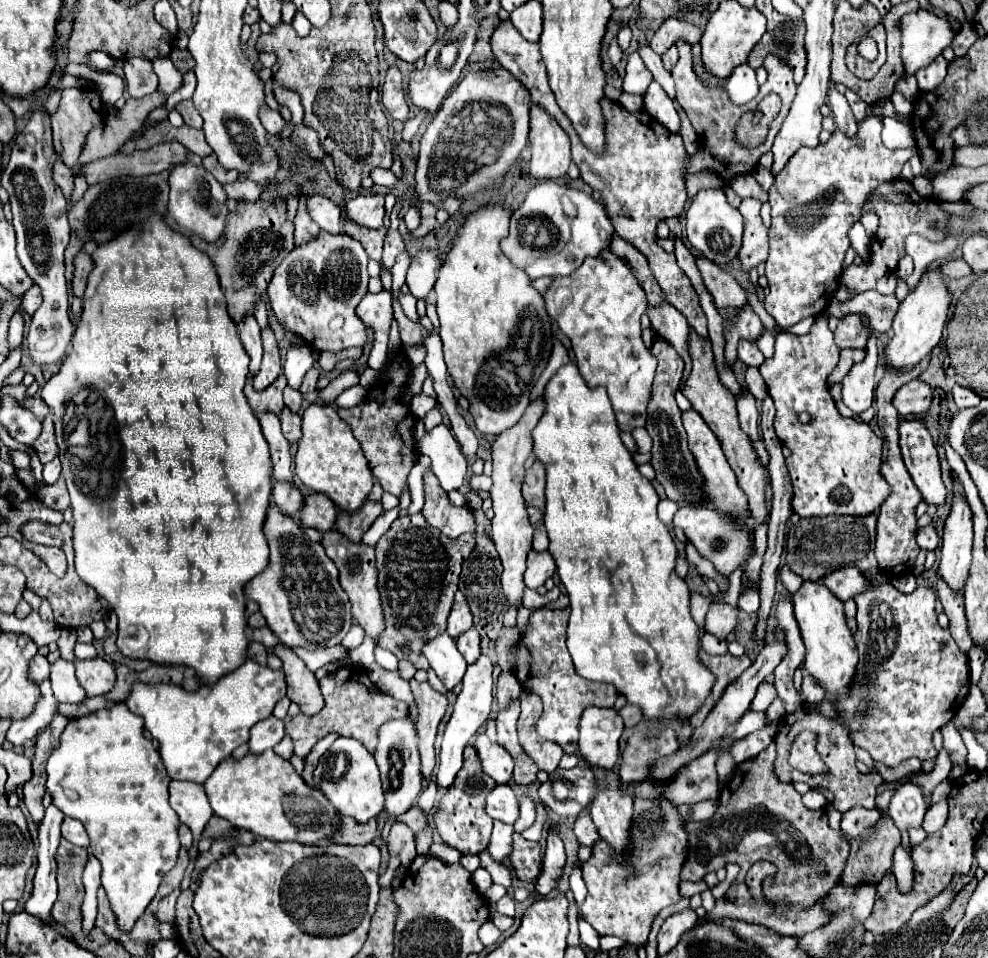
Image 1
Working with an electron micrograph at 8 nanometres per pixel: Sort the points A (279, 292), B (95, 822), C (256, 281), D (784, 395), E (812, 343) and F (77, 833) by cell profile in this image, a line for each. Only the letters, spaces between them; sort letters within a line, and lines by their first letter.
A
B
C
D E
F

